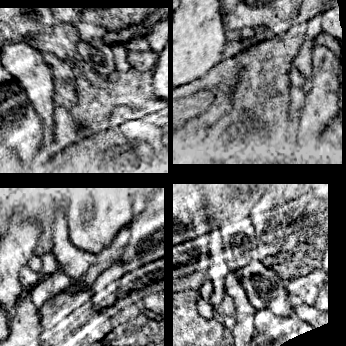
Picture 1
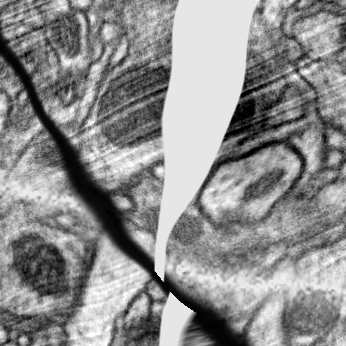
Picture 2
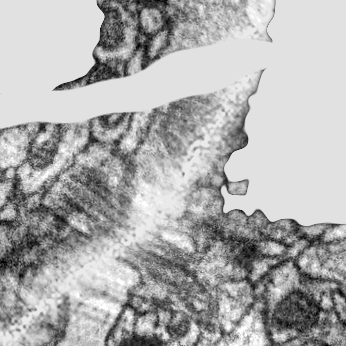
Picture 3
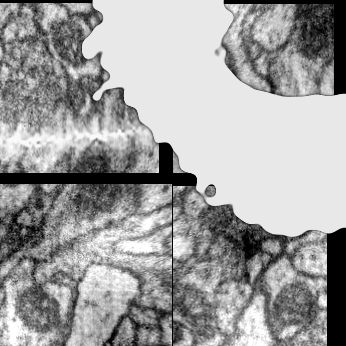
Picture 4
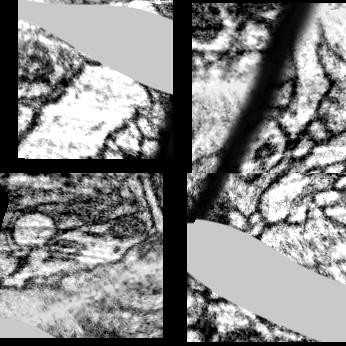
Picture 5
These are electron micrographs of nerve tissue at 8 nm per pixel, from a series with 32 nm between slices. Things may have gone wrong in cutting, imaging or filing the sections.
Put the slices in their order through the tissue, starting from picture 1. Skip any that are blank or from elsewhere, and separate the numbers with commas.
1, 2, 4, 3, 5

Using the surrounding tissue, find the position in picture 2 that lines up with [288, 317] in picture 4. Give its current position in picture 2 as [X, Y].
[304, 327]

